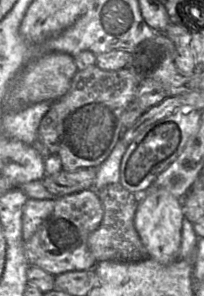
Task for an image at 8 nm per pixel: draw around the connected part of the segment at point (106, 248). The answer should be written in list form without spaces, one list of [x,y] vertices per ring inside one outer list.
[[[120,182],[107,185],[99,192],[103,207],[103,218],[99,227],[88,237],[88,247],[97,262],[125,261],[135,262],[149,257],[135,228],[135,214],[139,205],[139,196],[125,189]]]

